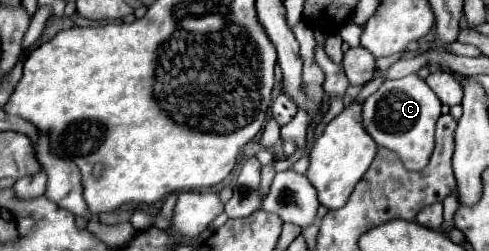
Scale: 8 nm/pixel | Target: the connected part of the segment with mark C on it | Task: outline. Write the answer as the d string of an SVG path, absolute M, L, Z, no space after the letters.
M412 73L396 81L384 81L382 87L364 101L362 125L378 145L394 151L406 169L420 171L426 167L434 151L434 125L440 117L440 107L442 103L434 91Z

